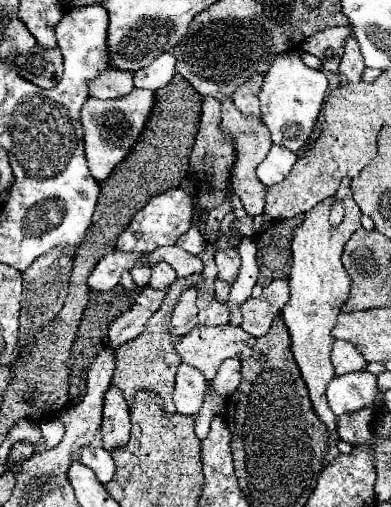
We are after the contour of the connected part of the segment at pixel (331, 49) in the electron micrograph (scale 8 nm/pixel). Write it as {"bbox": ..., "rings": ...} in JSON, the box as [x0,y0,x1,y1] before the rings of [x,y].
{"bbox":[300,27,352,73],"rings":[[[350,27],[324,29],[324,31],[304,39],[304,43],[300,45],[300,51],[316,55],[322,61],[324,71],[338,73],[338,65],[340,65],[342,53],[344,53],[344,41],[348,39],[348,35],[352,35]]]}

